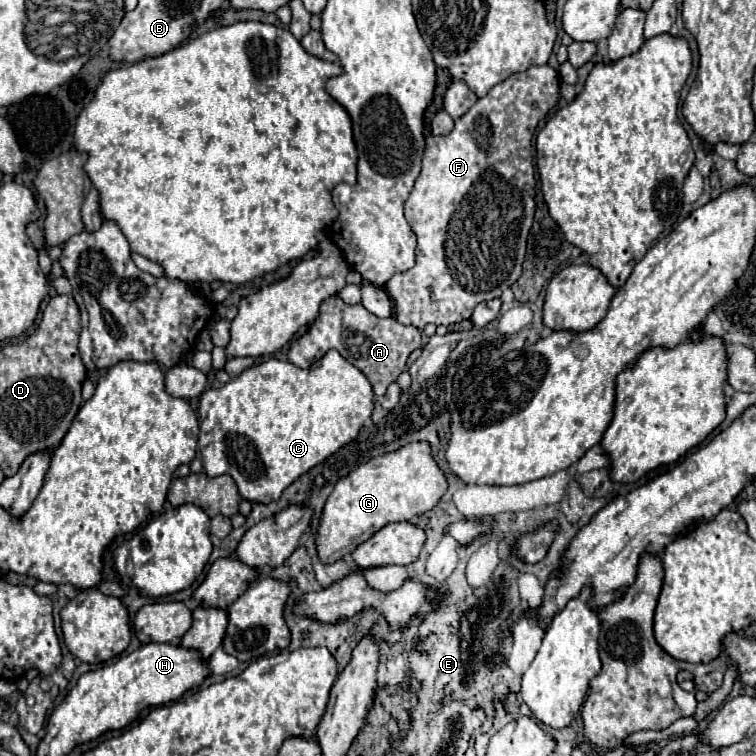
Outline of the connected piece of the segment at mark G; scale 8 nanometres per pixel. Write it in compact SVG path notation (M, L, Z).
M413 442L397 452L371 458L341 478L327 498L315 536L321 564L341 560L391 522L409 522L415 516L433 510L445 490L447 480L433 460L431 446L427 442Z

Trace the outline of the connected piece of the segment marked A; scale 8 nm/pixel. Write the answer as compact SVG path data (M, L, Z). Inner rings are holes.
M335 296L323 302L321 316L317 318L317 322L311 324L305 336L291 344L287 358L291 364L299 368L309 368L313 362L323 358L325 352L337 350L347 362L351 362L367 376L367 380L373 386L375 398L381 400L389 384L397 382L399 374L405 372L409 354L421 346L421 332L415 326L403 326L393 316L377 318L371 312L367 312L361 304L347 306L339 296Z

